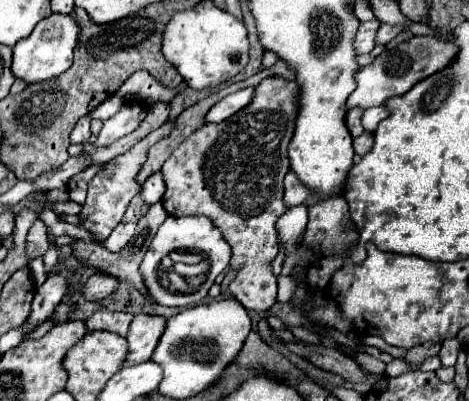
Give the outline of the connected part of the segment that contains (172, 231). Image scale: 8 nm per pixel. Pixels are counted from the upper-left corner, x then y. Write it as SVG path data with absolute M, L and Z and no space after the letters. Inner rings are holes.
M170 215L170 217L160 225L160 229L158 229L158 233L156 233L156 237L154 237L154 241L152 241L152 245L150 245L150 249L148 249L146 257L144 257L144 261L142 261L142 265L140 265L140 273L142 273L142 277L144 277L144 281L146 281L148 293L152 295L152 299L154 299L158 305L166 305L166 307L188 307L188 305L200 303L200 301L208 295L208 289L210 289L210 285L214 283L214 279L228 267L230 257L232 257L232 251L230 251L228 241L224 239L224 235L220 233L220 229L218 229L208 217L204 217L204 215L172 217L172 215ZM178 249L198 249L198 251L202 251L202 253L206 255L206 259L208 259L208 263L210 263L210 271L208 271L206 281L204 281L194 293L172 293L172 291L168 291L168 289L160 283L160 279L158 279L158 267L160 267L162 259L164 259L166 255L170 255L172 251L178 251Z

